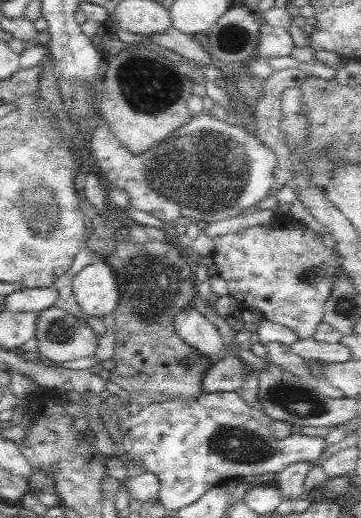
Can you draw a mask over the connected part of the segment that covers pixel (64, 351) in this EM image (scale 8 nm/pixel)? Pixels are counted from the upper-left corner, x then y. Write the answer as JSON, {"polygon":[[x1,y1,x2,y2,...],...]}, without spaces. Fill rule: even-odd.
{"polygon":[[57,306,40,310,36,324,36,338,40,360,50,364,93,356,99,344,93,330,87,326,83,318,77,318,69,310]]}

